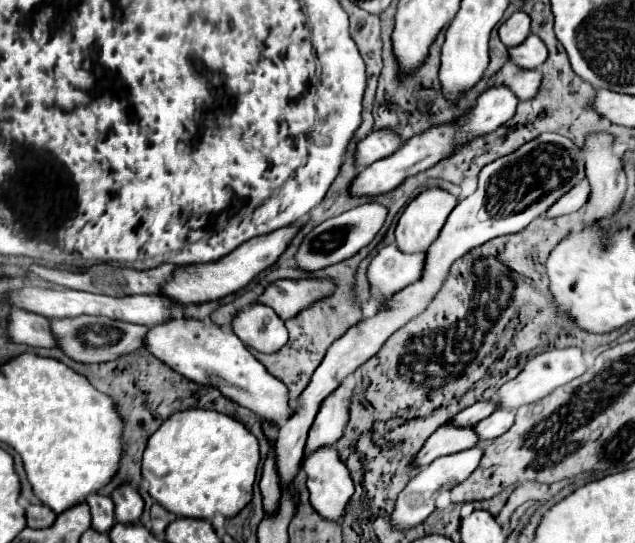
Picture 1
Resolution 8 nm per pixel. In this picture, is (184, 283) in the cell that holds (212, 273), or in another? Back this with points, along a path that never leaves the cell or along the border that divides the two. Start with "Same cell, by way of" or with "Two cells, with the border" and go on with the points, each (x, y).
Same cell, by way of (200, 288)

